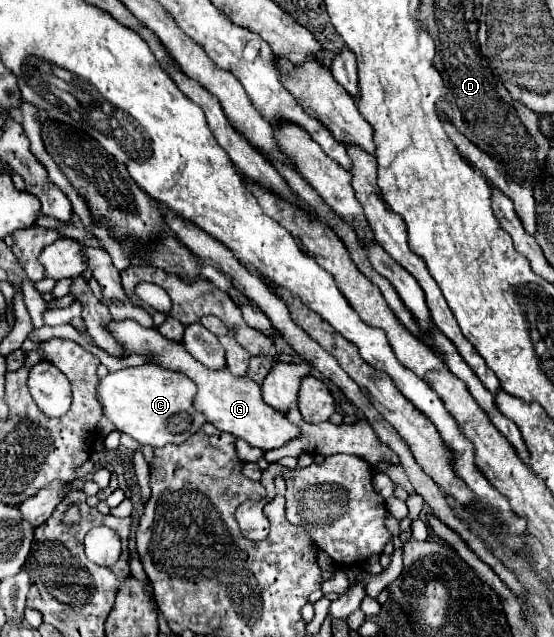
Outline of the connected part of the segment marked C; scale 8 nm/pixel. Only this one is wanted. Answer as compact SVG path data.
M156 364L124 368L108 374L96 394L102 402L104 416L116 424L118 432L126 432L140 444L150 444L152 448L182 444L206 422L206 418L192 406L196 384L180 372L166 370Z

